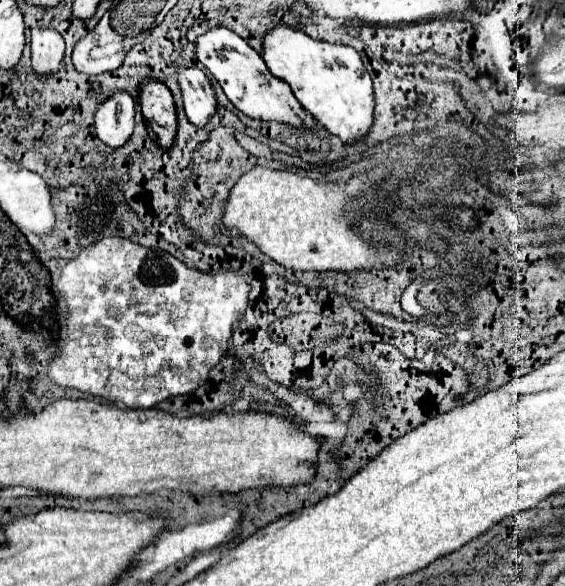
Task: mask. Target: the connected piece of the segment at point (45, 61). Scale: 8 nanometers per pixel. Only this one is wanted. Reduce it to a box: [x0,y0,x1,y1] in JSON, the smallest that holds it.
[32,30,64,78]

